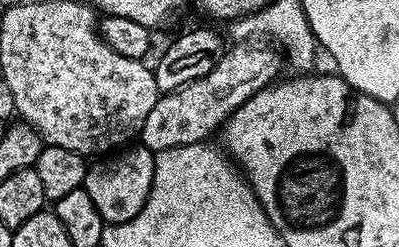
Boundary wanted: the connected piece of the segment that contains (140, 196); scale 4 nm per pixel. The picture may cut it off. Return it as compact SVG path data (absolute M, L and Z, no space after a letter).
M141 145L134 146L95 158L86 168L82 186L86 188L88 197L92 197L96 209L100 209L100 217L108 225L132 221L132 217L136 217L136 213L144 209L148 193L154 184L155 152Z

